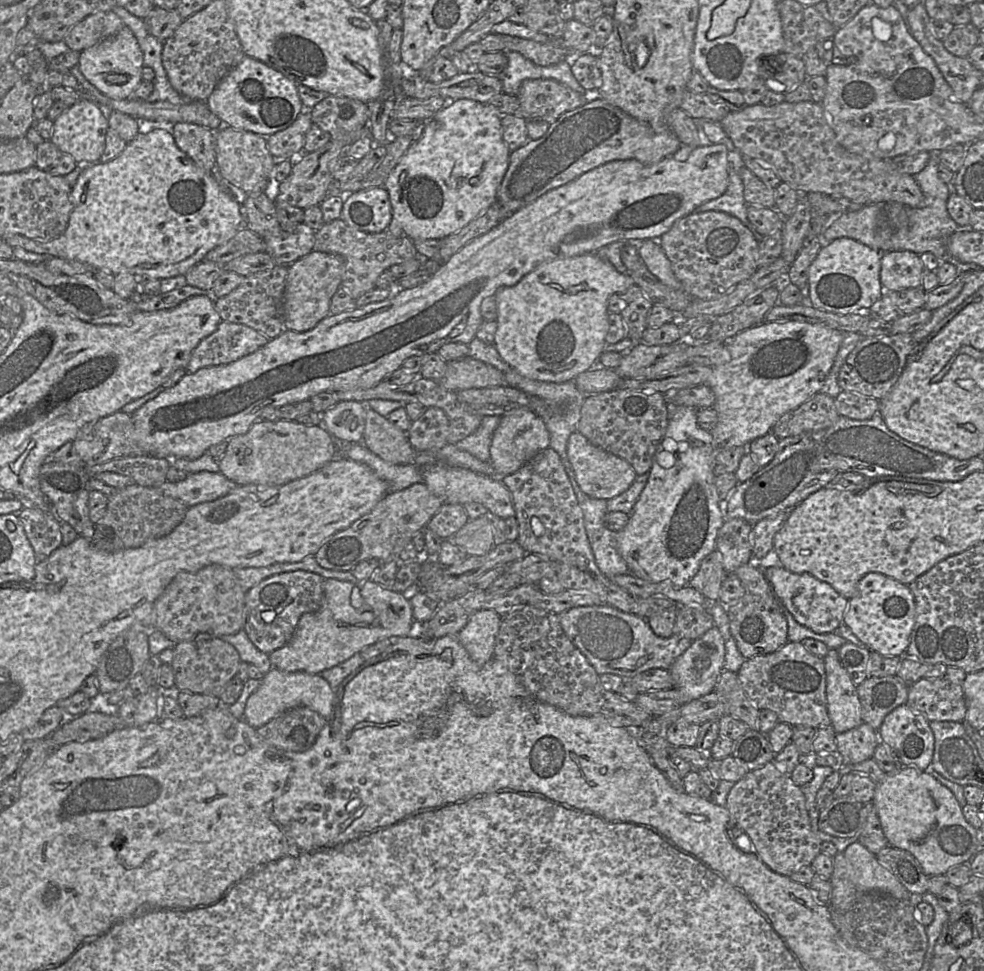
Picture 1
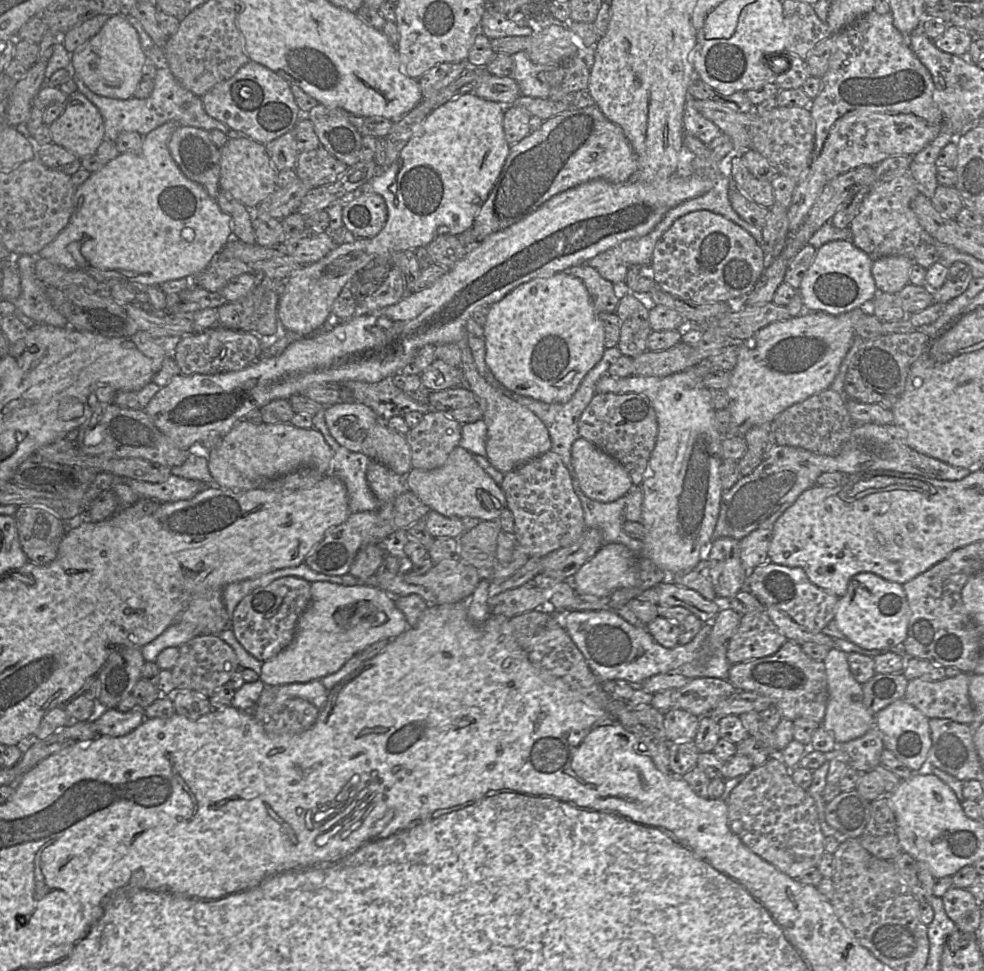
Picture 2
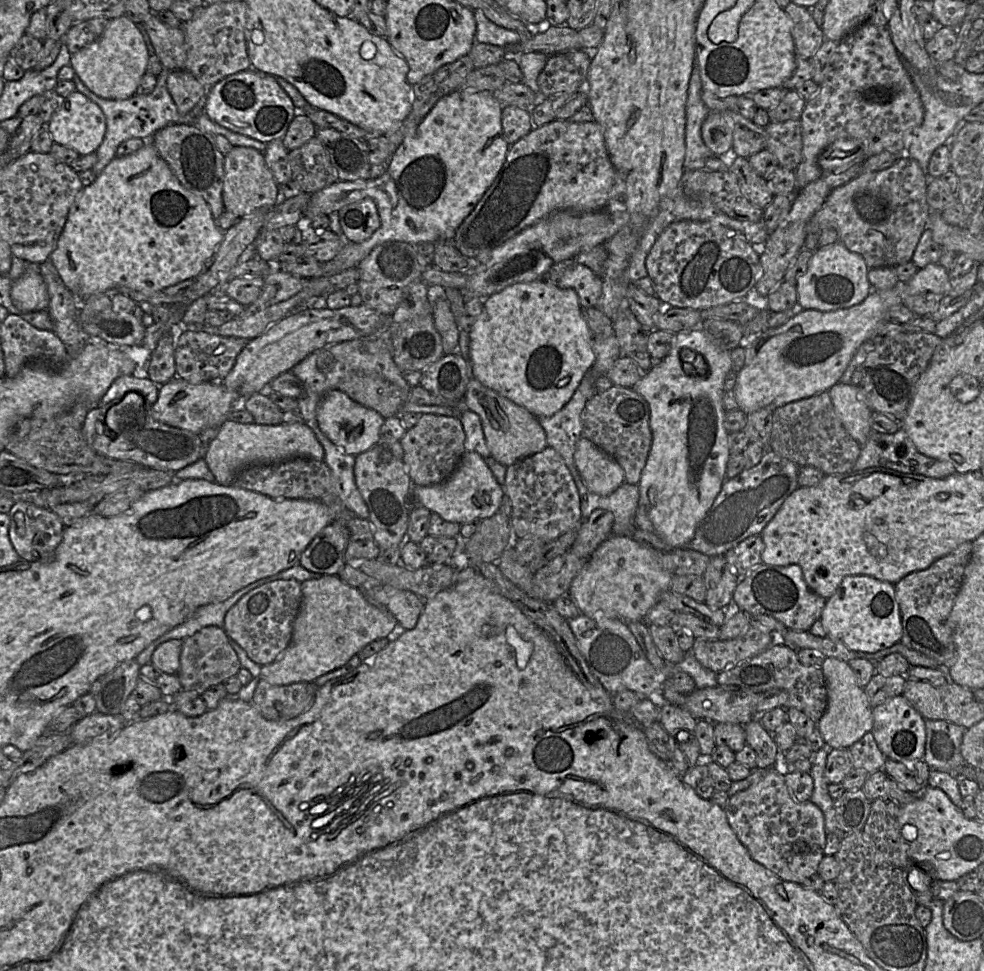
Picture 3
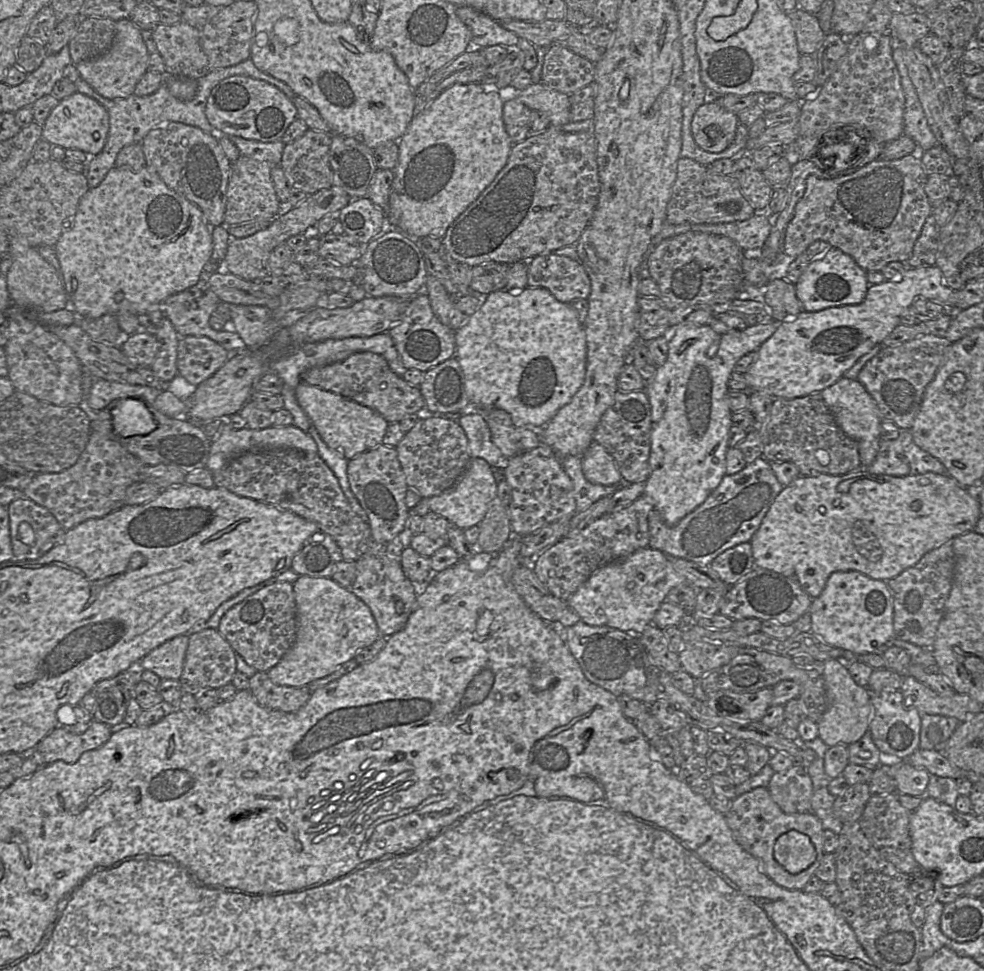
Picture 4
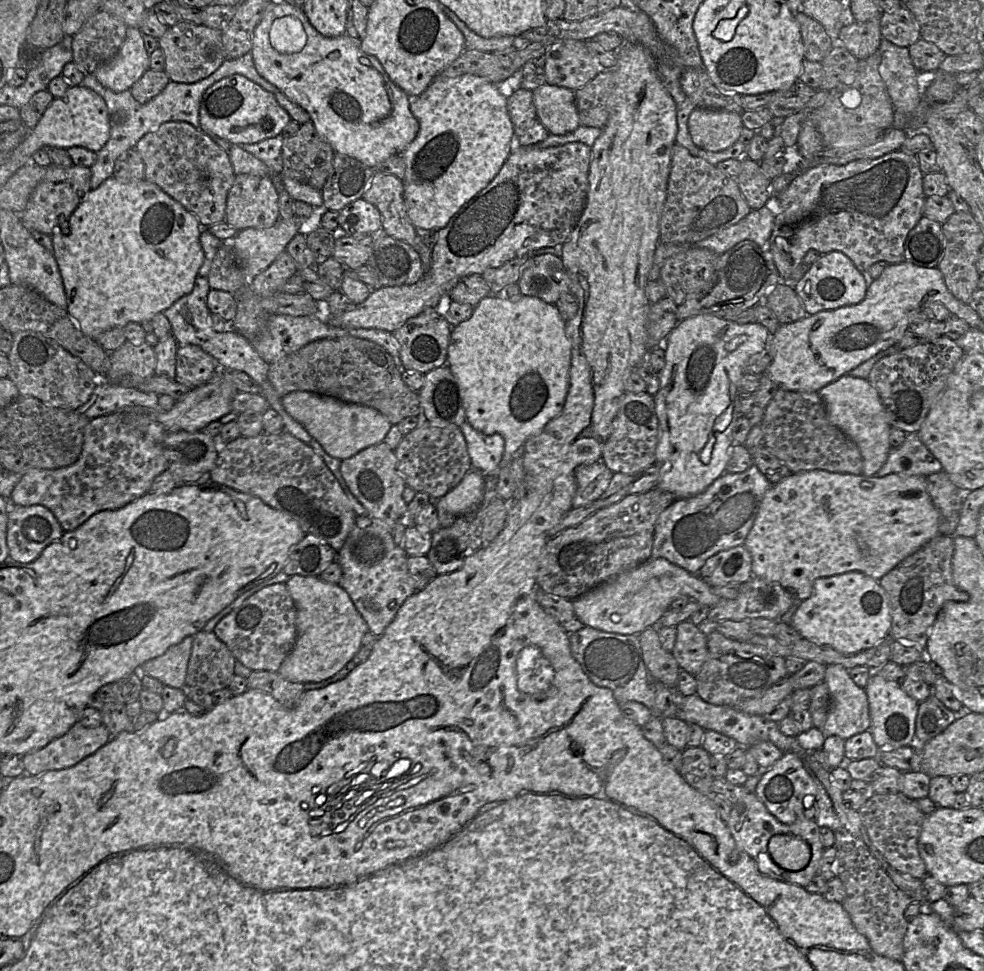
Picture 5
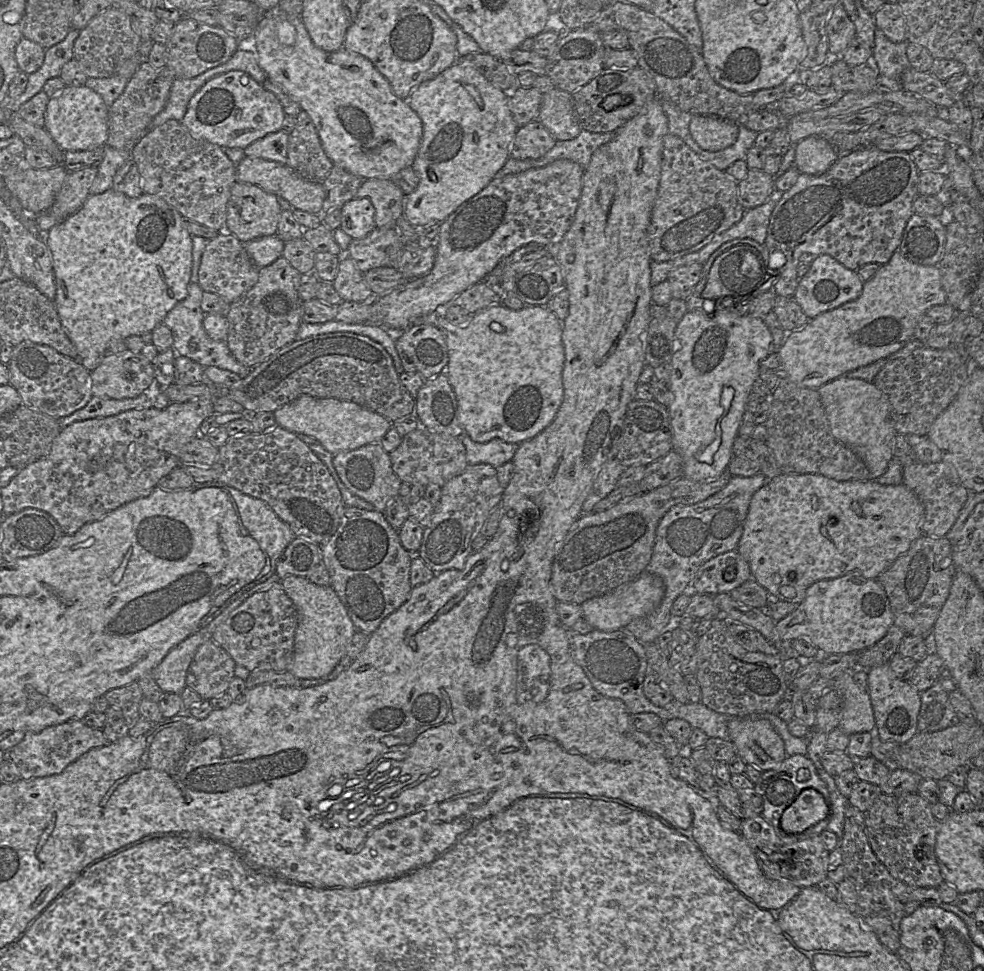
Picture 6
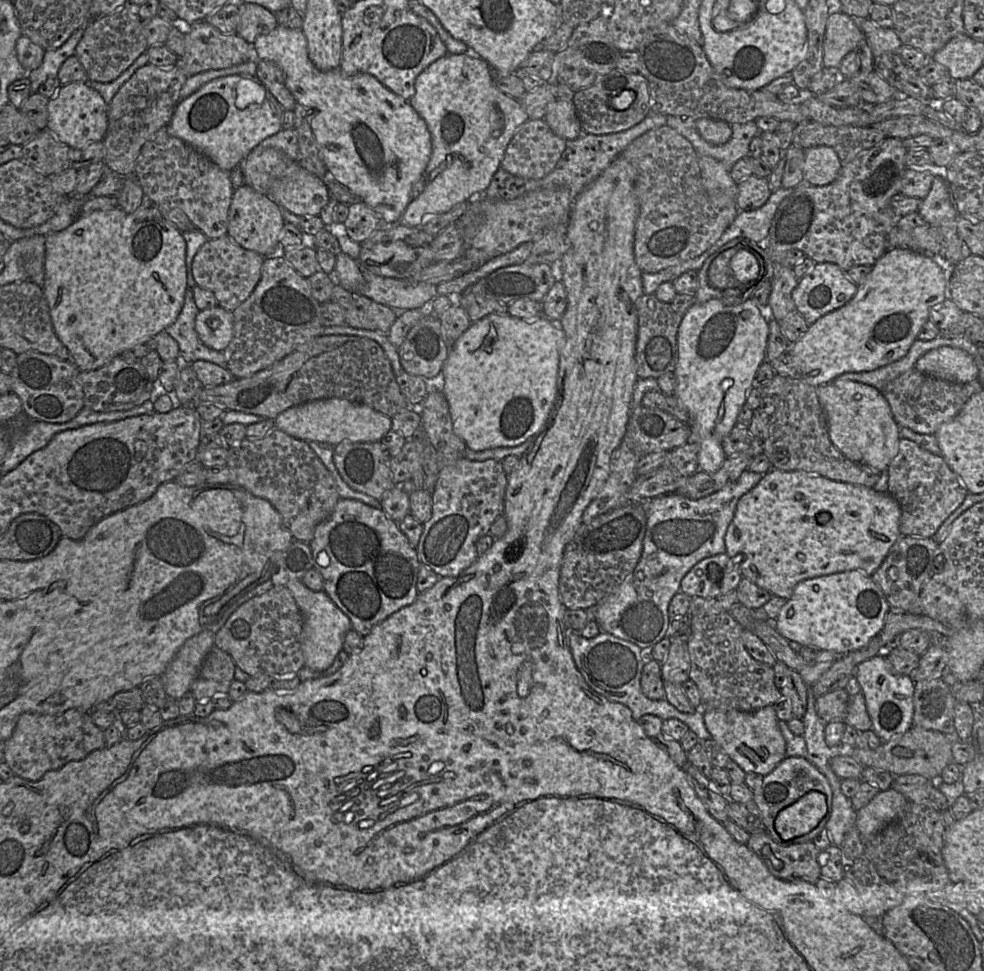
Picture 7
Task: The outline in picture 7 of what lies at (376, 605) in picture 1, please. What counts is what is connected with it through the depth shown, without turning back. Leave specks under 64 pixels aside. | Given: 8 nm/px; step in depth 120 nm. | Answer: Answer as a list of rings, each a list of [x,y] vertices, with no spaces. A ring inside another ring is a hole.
[[[292,580],[286,587],[293,595],[303,615],[304,666],[315,671],[326,670],[331,666],[337,654],[343,650],[345,634],[352,628],[351,621],[323,590],[313,591],[301,580]]]

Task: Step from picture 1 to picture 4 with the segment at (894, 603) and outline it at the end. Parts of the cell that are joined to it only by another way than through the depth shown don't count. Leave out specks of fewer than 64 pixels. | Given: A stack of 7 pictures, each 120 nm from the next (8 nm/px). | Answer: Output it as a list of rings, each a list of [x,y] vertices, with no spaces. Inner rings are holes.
[[[859,571],[833,572],[821,594],[812,600],[808,613],[811,633],[830,646],[854,654],[879,653],[886,642],[895,638],[893,599],[887,583]]]

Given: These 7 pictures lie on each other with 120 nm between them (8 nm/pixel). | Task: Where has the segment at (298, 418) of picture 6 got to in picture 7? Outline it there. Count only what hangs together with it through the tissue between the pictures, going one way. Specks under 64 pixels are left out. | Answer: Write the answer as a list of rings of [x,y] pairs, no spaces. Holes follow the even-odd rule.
[[[342,398],[321,399],[288,408],[274,422],[275,427],[294,438],[333,447],[342,441],[378,442],[392,430],[392,419],[389,416],[368,405]]]

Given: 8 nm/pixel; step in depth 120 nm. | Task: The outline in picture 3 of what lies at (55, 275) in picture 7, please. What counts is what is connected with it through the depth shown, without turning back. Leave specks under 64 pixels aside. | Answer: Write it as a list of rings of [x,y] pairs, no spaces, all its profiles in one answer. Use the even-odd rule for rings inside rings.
[[[147,141],[143,148],[134,153],[123,157],[115,156],[90,185],[83,187],[79,191],[69,210],[66,224],[57,241],[56,247],[50,255],[50,261],[56,267],[65,286],[78,300],[83,300],[98,293],[112,294],[111,290],[121,286],[142,292],[143,294],[153,294],[162,292],[165,288],[189,278],[199,276],[207,267],[210,259],[222,242],[224,233],[225,231],[219,228],[217,220],[213,218],[206,201],[180,184],[168,164],[158,154],[154,145]]]

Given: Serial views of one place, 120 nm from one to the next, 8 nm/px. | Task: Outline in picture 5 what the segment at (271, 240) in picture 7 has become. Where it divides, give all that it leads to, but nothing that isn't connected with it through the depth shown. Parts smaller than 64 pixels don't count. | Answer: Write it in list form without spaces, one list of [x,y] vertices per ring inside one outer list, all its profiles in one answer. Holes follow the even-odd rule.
[[[238,174],[228,192],[225,222],[238,231],[247,228],[269,228],[279,219],[278,194],[283,189],[279,177]]]

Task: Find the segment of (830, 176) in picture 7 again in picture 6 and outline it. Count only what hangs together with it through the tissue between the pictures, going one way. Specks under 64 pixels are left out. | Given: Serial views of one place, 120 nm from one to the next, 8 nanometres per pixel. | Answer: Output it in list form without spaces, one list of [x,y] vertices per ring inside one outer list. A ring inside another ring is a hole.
[[[809,136],[795,145],[795,166],[800,173],[821,175],[841,155],[830,141],[821,136]]]

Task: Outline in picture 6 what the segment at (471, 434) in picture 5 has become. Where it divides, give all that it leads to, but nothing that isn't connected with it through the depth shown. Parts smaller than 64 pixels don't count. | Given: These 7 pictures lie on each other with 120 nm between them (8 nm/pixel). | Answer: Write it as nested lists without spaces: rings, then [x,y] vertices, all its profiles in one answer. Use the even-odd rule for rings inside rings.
[[[465,432],[461,434],[460,439],[466,450],[468,464],[490,464],[495,468],[511,461],[519,446],[519,444],[507,443],[500,438],[478,443]]]

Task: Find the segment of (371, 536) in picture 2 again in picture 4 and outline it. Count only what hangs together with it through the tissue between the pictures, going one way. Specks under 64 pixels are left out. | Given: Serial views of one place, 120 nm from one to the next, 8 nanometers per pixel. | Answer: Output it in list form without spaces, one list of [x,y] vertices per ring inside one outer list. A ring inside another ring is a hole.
[[[318,530],[295,555],[290,569],[300,576],[331,577],[334,564],[341,560],[341,551],[334,539]]]

